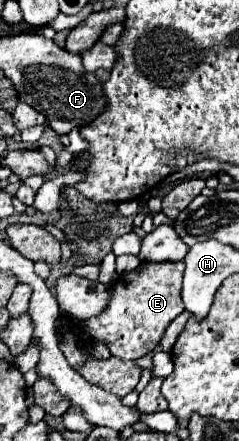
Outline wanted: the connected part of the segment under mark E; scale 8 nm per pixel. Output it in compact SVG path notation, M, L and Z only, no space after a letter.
M143 261L141 267L137 267L131 273L123 273L113 281L111 285L111 303L103 309L103 313L95 319L67 319L71 333L81 341L99 341L105 343L111 355L123 359L123 361L133 361L139 359L147 353L151 353L161 339L161 351L171 351L177 335L181 333L183 325L187 323L189 315L183 311L183 301L181 301L181 281L183 281L183 271L185 263L153 263L153 261Z

